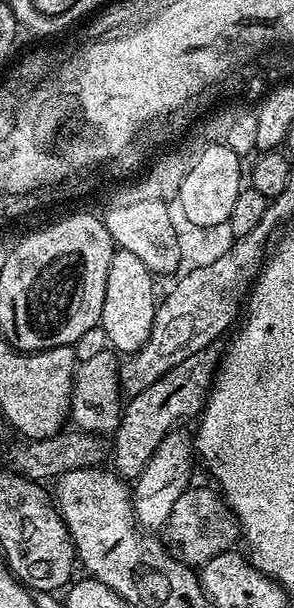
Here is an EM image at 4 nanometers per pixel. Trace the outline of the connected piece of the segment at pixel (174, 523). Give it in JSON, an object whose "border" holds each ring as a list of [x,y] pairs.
{"border":[[[198,485],[178,495],[178,503],[174,503],[166,526],[167,544],[179,560],[193,567],[206,564],[214,555],[229,552],[235,546],[232,544],[236,540],[239,542],[242,537],[240,522],[225,501],[223,492],[216,487],[211,489],[208,485]]]}

